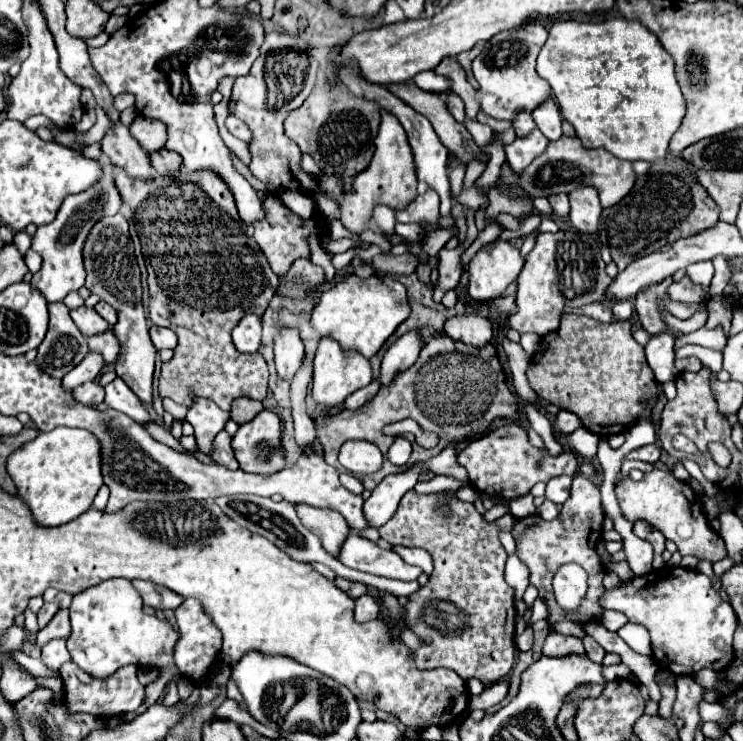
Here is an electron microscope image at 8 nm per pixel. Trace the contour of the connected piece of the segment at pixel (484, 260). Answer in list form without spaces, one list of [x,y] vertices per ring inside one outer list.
[[[499,241],[493,245],[491,251],[477,251],[475,257],[471,259],[471,263],[467,265],[471,277],[469,277],[469,295],[475,301],[491,301],[497,299],[505,293],[507,285],[511,285],[519,271],[523,267],[523,257],[519,255],[519,249],[511,247],[507,241]]]

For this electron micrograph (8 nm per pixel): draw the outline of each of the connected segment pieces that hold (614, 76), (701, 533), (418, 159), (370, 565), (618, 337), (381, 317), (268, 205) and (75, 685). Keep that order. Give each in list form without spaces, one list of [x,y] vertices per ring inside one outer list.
[[[623,17],[603,23],[581,23],[573,19],[555,21],[549,29],[549,39],[537,57],[537,73],[549,81],[563,119],[573,125],[583,147],[605,147],[619,159],[643,159],[649,163],[665,159],[669,139],[679,129],[687,111],[675,79],[675,63],[671,55],[667,55],[659,39],[655,39],[655,35],[639,21],[627,21]]]
[[[655,469],[647,473],[641,481],[625,479],[625,483],[621,483],[619,491],[615,493],[625,519],[649,521],[653,527],[657,527],[667,539],[671,539],[677,545],[681,555],[693,555],[697,559],[707,559],[711,563],[727,555],[721,535],[709,527],[707,517],[691,517],[691,507],[697,501],[697,495],[687,487],[687,483],[675,479],[671,473]]]
[[[345,63],[345,67],[339,71],[339,77],[343,79],[343,83],[351,89],[351,93],[371,99],[375,103],[379,103],[381,109],[389,111],[391,115],[395,115],[399,119],[399,123],[403,125],[407,137],[409,137],[409,145],[413,149],[413,159],[415,159],[415,169],[417,169],[417,179],[423,181],[427,187],[435,189],[441,197],[441,215],[449,215],[451,213],[451,195],[449,195],[449,175],[447,175],[447,149],[443,147],[443,143],[439,141],[437,133],[433,131],[433,125],[429,123],[427,117],[423,117],[421,113],[417,113],[413,107],[409,107],[407,103],[403,103],[399,97],[395,97],[387,87],[379,87],[379,85],[371,85],[367,81],[363,81],[355,69],[353,63]]]
[[[351,533],[345,539],[339,561],[347,567],[373,573],[373,575],[381,575],[381,577],[389,577],[389,579],[415,581],[421,575],[419,567],[403,563],[403,559],[395,555],[395,551],[385,551],[377,543],[357,533]]]
[[[565,313],[561,317],[561,327],[541,339],[541,351],[531,359],[527,379],[541,399],[579,415],[583,425],[597,435],[613,435],[629,429],[643,413],[641,403],[657,395],[657,381],[647,365],[643,347],[631,335],[631,321],[599,323],[573,313]]]
[[[349,275],[329,291],[325,291],[311,313],[311,327],[321,337],[335,339],[343,351],[357,351],[365,359],[371,359],[387,337],[409,317],[409,301],[405,287],[391,279],[389,275],[371,275],[369,279],[359,279]]]
[[[271,195],[271,197],[265,199],[263,205],[265,205],[265,219],[259,221],[259,223],[253,223],[253,227],[255,227],[255,241],[261,247],[263,255],[267,257],[271,269],[277,275],[283,275],[283,273],[287,273],[287,269],[291,267],[291,263],[295,259],[309,257],[309,243],[307,243],[309,235],[311,233],[317,233],[319,237],[325,237],[327,235],[327,227],[325,227],[325,223],[323,223],[323,219],[321,219],[319,213],[315,213],[311,221],[303,221],[299,215],[291,213],[281,203],[279,197],[273,197]]]
[[[65,663],[61,669],[61,679],[63,679],[63,687],[65,687],[65,707],[71,713],[89,713],[95,717],[113,717],[113,715],[125,715],[129,711],[137,711],[137,707],[143,703],[143,695],[145,695],[145,687],[139,683],[137,679],[137,667],[129,665],[129,667],[121,667],[115,675],[111,675],[109,679],[91,679],[91,681],[81,681],[77,673],[81,673],[81,669],[75,663]]]

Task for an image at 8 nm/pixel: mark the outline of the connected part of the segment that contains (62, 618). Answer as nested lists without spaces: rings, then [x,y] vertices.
[[[59,609],[57,615],[43,629],[39,629],[39,633],[35,637],[35,645],[37,647],[43,647],[43,645],[47,645],[53,639],[69,637],[69,633],[71,633],[71,627],[69,627],[69,611],[67,609]]]

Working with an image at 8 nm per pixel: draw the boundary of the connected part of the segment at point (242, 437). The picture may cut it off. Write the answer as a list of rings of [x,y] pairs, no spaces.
[[[263,409],[255,419],[239,425],[233,437],[235,459],[245,473],[271,475],[283,469],[281,451],[281,421],[277,413]]]

